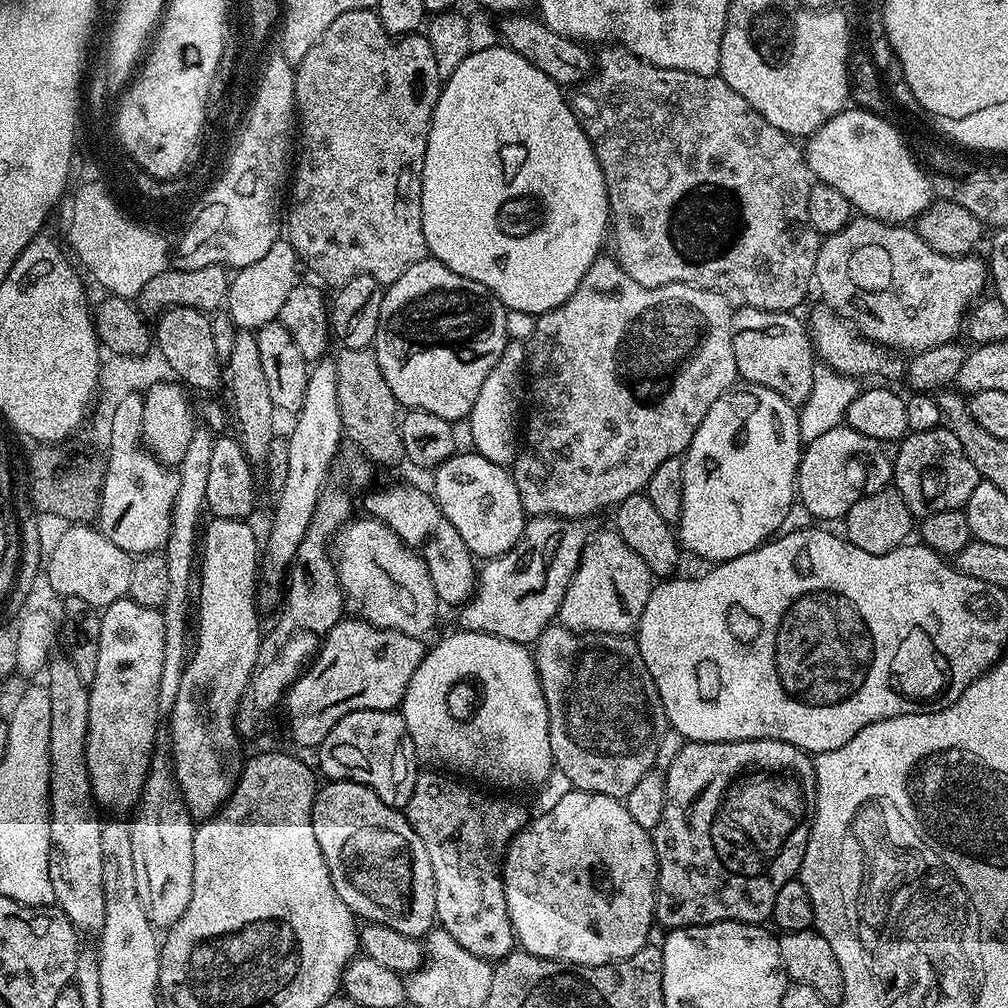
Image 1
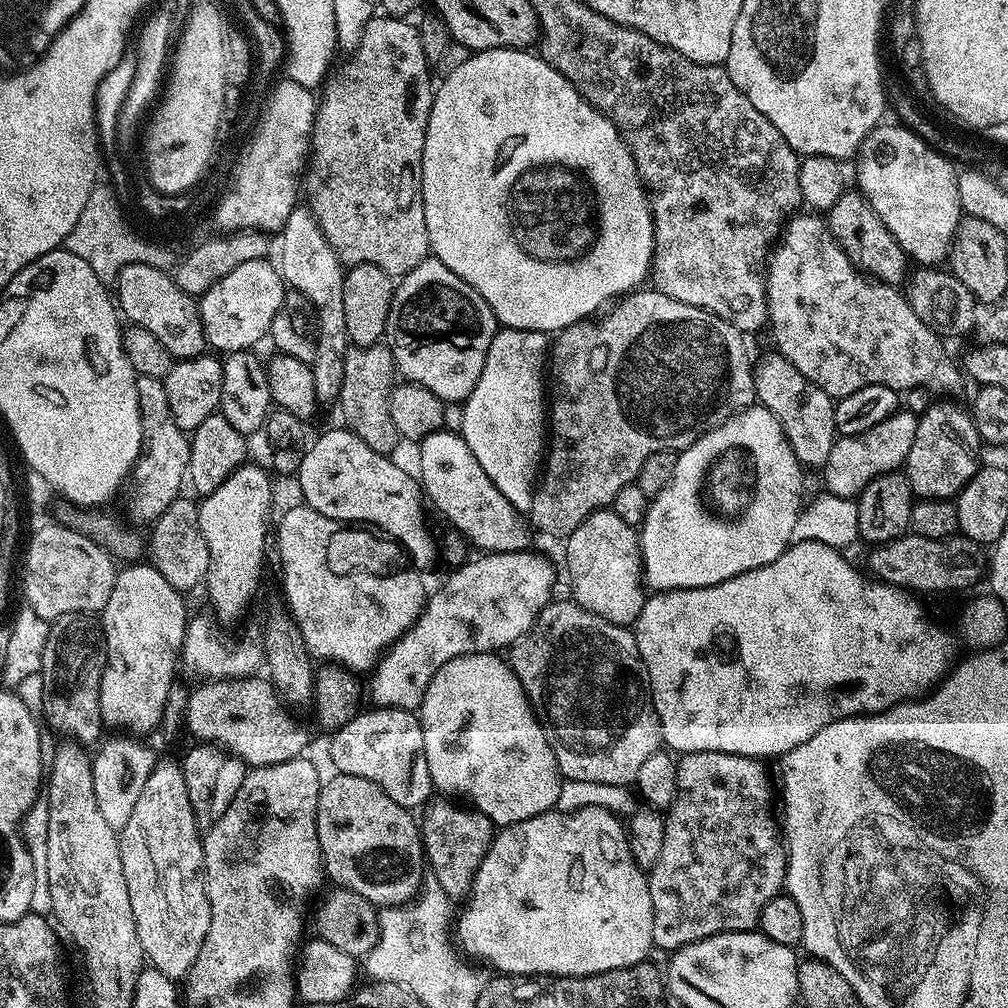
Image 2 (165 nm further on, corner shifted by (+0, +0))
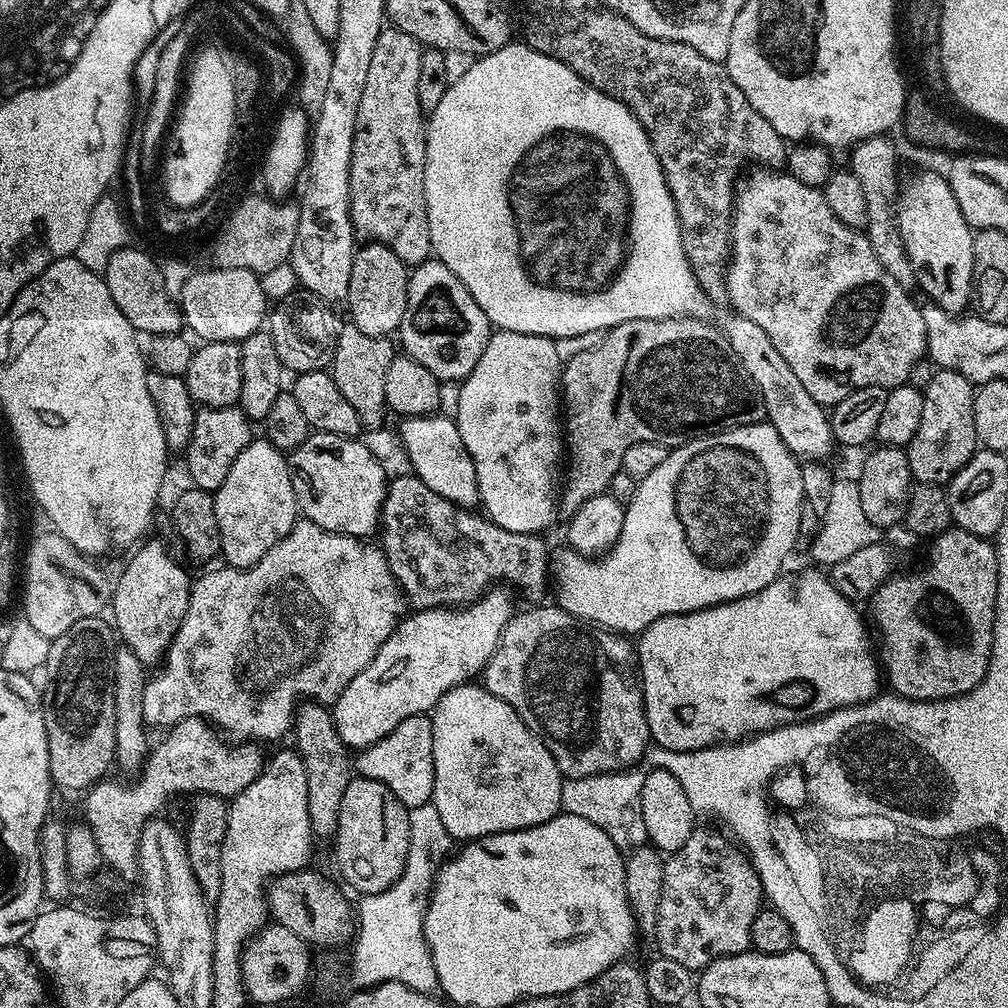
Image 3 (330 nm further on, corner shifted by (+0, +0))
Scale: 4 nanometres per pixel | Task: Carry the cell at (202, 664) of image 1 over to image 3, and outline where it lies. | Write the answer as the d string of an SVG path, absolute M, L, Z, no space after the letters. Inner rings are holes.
M254 438L230 466L226 482L212 497L220 531L220 551L231 567L249 568L267 554L298 523L298 505L288 456L267 438Z

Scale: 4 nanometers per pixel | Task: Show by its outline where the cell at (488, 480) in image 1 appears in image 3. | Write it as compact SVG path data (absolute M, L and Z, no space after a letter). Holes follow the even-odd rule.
M441 414L431 416L410 416L399 421L400 440L404 443L404 452L412 463L411 471L434 494L442 494L450 502L460 508L475 509L480 504L478 490L478 474L474 470L474 462L462 442L462 434L458 434L455 419L448 419Z

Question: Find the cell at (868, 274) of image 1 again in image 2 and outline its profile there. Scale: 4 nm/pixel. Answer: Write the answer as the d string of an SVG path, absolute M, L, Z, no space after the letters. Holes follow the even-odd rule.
M844 191L838 202L834 202L834 206L828 209L826 223L832 237L836 239L848 259L863 269L873 281L891 286L905 283L906 273L909 271L908 264L910 265L909 257L904 255L896 239L888 233L884 223L876 217L875 210L859 191ZM904 271L906 271L905 276Z

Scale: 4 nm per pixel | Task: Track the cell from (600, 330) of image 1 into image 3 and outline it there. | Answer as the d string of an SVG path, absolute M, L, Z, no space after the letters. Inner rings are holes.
M679 316L669 320L631 320L625 324L620 324L616 328L607 329L604 332L604 341L597 349L582 350L580 354L571 358L562 368L562 412L566 417L566 452L572 461L567 461L568 485L563 485L558 496L558 512L561 517L573 516L582 506L582 502L588 502L595 496L603 496L608 492L610 482L614 474L622 471L624 466L624 455L630 446L638 442L658 442L669 446L679 446L687 444L688 441L696 439L698 436L712 436L716 432L725 432L738 426L750 426L759 424L765 419L764 399L760 397L760 392L756 389L756 383L748 376L744 375L744 368L740 361L732 354L728 341L725 340L723 331L719 327L711 328L707 319L694 320L690 316Z

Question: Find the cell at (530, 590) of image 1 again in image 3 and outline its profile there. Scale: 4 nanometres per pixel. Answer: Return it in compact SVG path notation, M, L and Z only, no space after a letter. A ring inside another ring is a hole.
M489 590L484 593L480 599L475 600L472 604L466 604L459 608L425 608L423 610L413 611L411 614L405 615L399 626L390 634L390 638L386 638L386 642L382 642L382 650L378 650L378 654L374 654L374 658L370 662L370 666L366 666L359 672L353 680L346 686L346 690L342 690L342 694L331 705L332 721L338 730L338 738L342 738L342 742L349 750L359 750L368 748L374 742L378 742L382 738L386 738L386 734L390 734L394 730L394 726L398 726L406 718L411 716L423 716L431 713L436 704L443 698L444 694L452 688L457 688L459 684L469 683L473 678L479 677L484 671L484 667L488 665L488 660L494 654L494 650L500 641L500 635L504 632L509 620L514 615L514 607L512 608L512 600L506 593L500 592L504 590Z

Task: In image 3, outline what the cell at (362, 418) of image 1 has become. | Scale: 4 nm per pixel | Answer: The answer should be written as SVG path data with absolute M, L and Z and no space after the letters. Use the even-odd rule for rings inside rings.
M348 322L337 331L336 353L330 365L332 381L354 410L358 410L358 418L365 429L380 428L384 424L384 415L389 415L390 409L386 402L386 370L390 370L390 362L398 355L397 349L392 349L393 341L387 336L371 336L362 334Z

